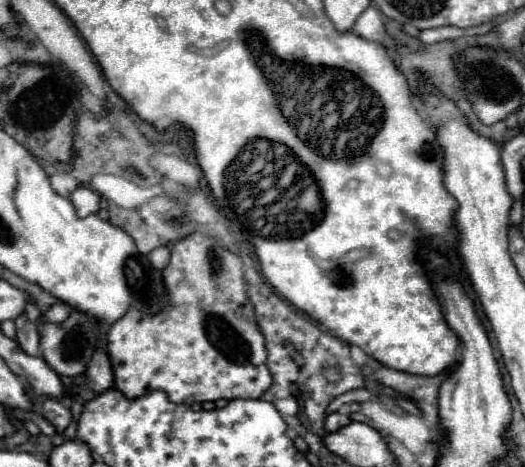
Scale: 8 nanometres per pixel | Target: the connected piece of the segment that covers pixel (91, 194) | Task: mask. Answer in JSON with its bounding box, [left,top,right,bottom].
[70,186,100,218]

